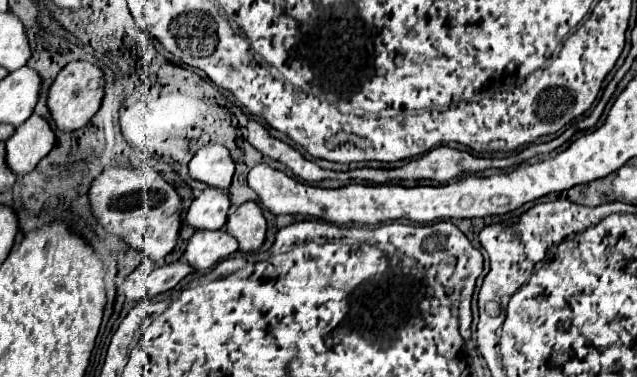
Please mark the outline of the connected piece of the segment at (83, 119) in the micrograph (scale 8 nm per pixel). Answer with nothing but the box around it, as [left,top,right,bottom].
[47,62,105,132]

